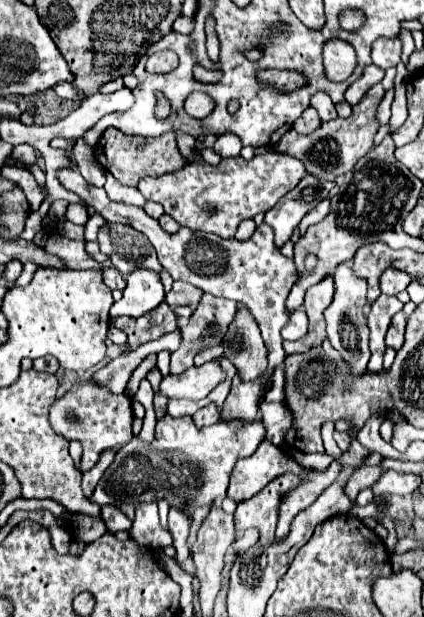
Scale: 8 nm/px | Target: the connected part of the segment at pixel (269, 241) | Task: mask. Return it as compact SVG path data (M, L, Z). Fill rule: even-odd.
M58 169L56 175L68 191L74 191L76 195L80 195L106 221L130 223L134 229L144 233L150 239L150 243L154 245L154 249L158 253L158 261L172 275L172 279L192 283L198 289L202 289L204 293L212 293L216 297L226 297L226 299L244 303L250 309L250 313L254 313L258 327L262 331L264 343L268 347L268 377L270 377L272 369L278 363L282 363L286 357L286 353L282 349L280 331L290 321L292 311L288 311L286 299L288 299L292 285L296 283L296 277L298 277L294 261L284 257L280 253L280 249L276 247L274 233L272 233L270 225L260 223L256 227L254 235L246 241L238 241L234 237L222 239L222 237L216 237L214 233L190 231L188 227L182 227L174 235L168 235L166 231L162 231L158 221L152 219L144 209L136 209L132 205L122 205L122 203L110 201L104 189L88 185L78 171Z

